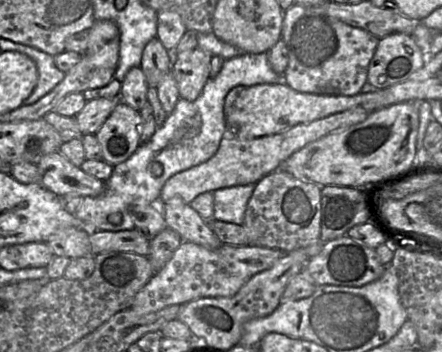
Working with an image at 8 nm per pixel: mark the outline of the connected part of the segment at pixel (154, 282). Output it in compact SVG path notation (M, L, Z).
M183 241L165 266L150 278L136 294L131 308L138 314L159 311L171 305L183 305L205 297L231 297L255 274L271 268L285 254L261 246L223 244L216 250Z

